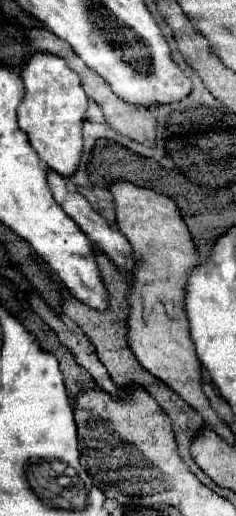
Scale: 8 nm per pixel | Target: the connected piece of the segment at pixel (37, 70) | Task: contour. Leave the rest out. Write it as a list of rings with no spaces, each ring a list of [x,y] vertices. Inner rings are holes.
[[[32,53],[22,65],[20,77],[26,85],[26,95],[18,105],[20,129],[28,133],[30,145],[50,169],[62,177],[72,175],[82,153],[82,121],[86,119],[88,107],[88,97],[80,85],[80,77],[64,59],[52,53]]]

